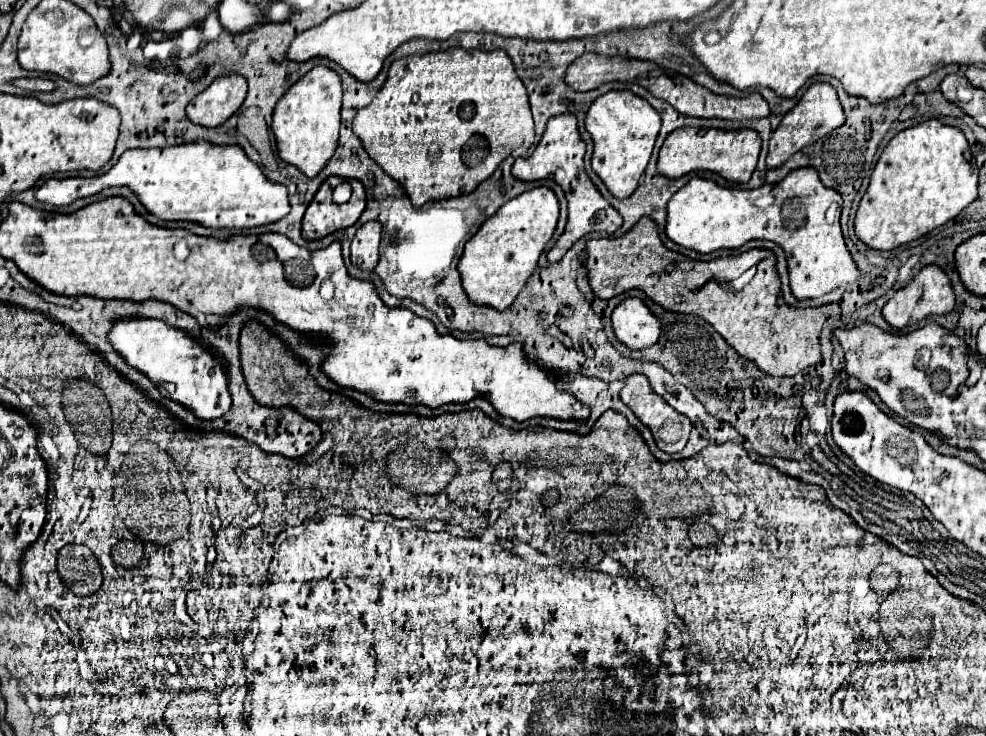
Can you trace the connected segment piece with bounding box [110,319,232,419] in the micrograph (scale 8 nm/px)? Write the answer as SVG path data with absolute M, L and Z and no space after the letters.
M128 319L118 321L116 327L112 327L110 343L126 363L148 375L164 397L192 409L198 419L218 419L230 411L232 399L226 365L212 349L200 347L200 343L182 329L170 327L158 319Z

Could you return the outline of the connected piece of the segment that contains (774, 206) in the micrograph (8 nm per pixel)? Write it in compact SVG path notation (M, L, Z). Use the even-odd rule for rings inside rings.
M802 167L776 183L770 195L772 203L758 207L756 191L728 189L716 185L716 181L692 177L668 203L666 235L674 243L700 253L736 249L750 239L776 241L786 251L790 289L796 299L820 297L860 279L860 269L844 243L840 223L828 223L826 219L832 201L842 205L838 191L824 187L814 169Z

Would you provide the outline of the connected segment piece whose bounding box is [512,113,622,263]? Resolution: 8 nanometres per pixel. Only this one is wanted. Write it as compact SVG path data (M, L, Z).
M562 113L556 115L548 121L546 133L542 137L542 141L538 143L538 147L534 149L534 153L530 157L518 157L512 165L512 175L516 179L522 181L536 181L536 179L546 179L552 177L566 193L568 199L568 223L566 223L566 231L562 233L562 237L558 239L558 243L548 251L548 261L550 263L558 263L564 253L584 235L592 233L592 231L606 231L608 235L612 235L620 225L622 225L622 217L620 213L600 195L600 191L594 187L594 183L590 181L590 177L584 171L584 153L586 153L586 145L578 133L578 123L576 117L570 113Z

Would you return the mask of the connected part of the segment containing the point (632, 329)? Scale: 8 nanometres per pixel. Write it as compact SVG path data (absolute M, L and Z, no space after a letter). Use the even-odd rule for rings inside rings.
M638 297L624 299L612 311L612 329L620 343L630 349L644 349L658 341L660 323Z

